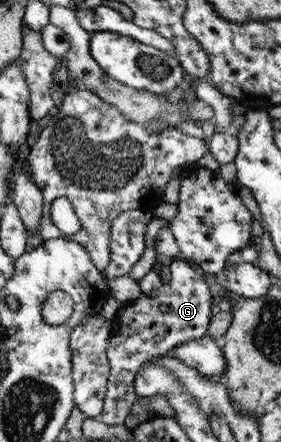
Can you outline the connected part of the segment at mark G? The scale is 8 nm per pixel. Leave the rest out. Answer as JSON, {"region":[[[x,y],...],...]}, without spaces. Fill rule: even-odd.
{"region":[[[177,257],[170,264],[171,279],[168,285],[154,289],[152,293],[142,293],[134,301],[123,304],[112,325],[106,354],[110,372],[101,421],[107,425],[123,424],[130,414],[137,397],[134,380],[136,373],[147,361],[169,354],[180,343],[195,341],[206,336],[211,314],[211,294],[209,286],[197,268]]]}

